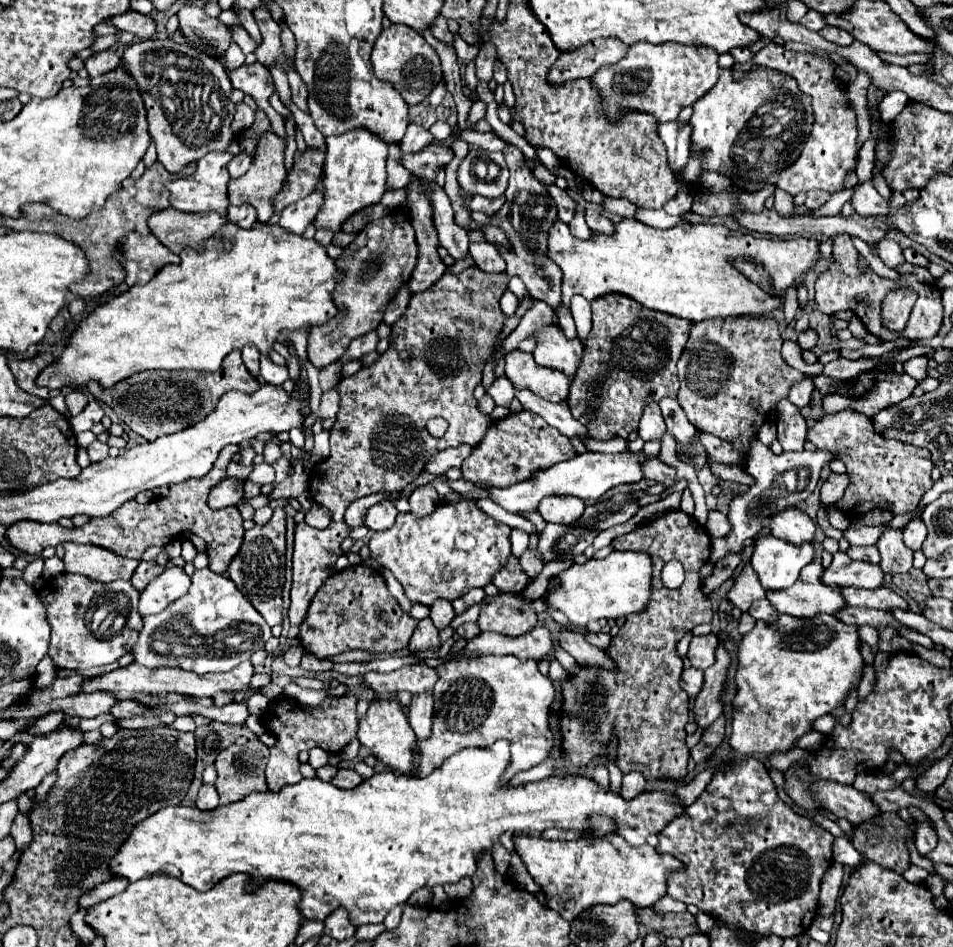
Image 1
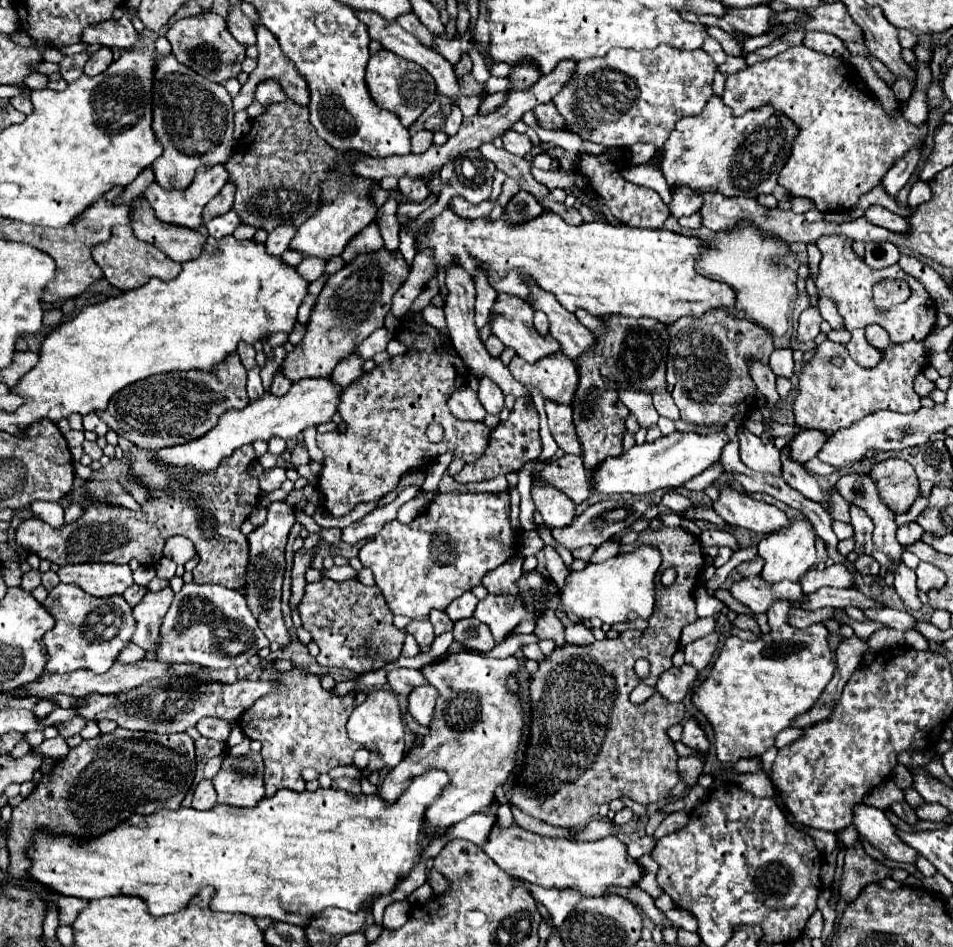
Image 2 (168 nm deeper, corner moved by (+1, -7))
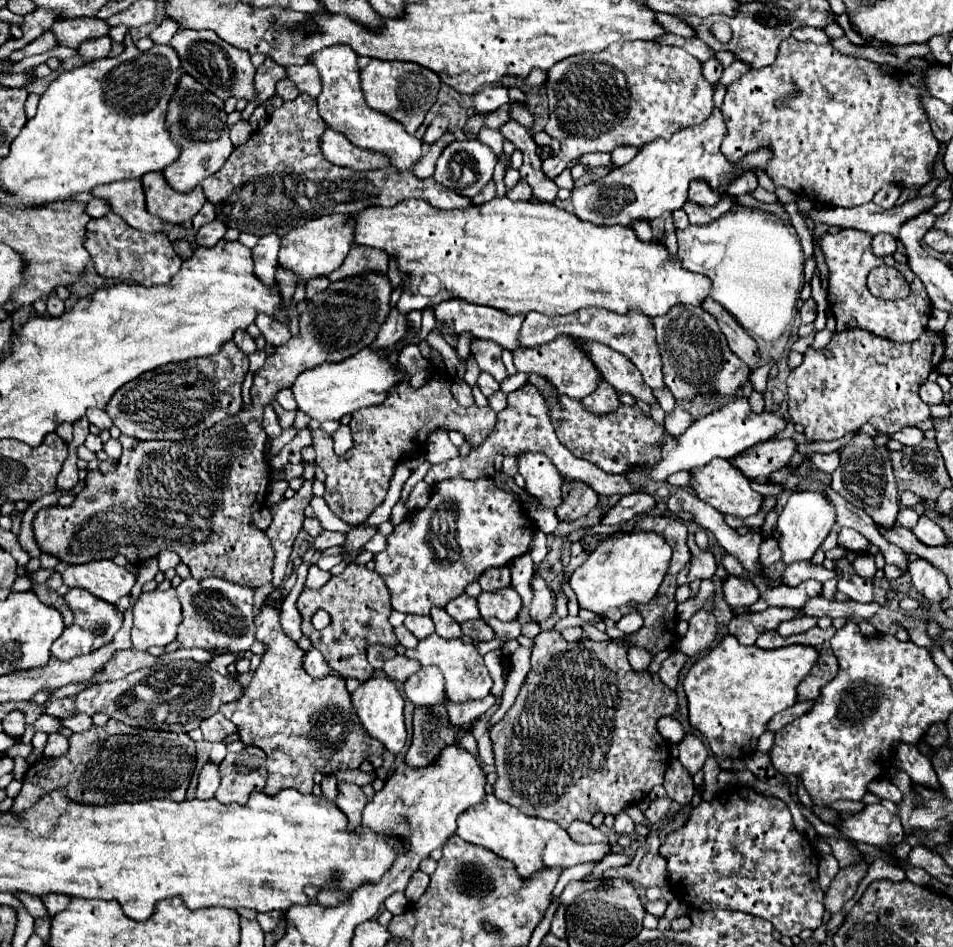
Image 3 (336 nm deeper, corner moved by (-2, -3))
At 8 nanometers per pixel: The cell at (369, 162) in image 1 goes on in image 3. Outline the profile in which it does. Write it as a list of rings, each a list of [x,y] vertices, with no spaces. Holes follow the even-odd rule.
[[[329,214],[311,220],[301,228],[293,228],[287,236],[281,238],[279,264],[283,268],[293,270],[303,280],[309,280],[313,276],[329,276],[343,264],[347,252],[351,250],[353,232],[355,232],[353,214]]]

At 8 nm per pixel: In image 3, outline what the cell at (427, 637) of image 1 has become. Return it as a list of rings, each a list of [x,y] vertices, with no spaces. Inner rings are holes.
[[[409,614],[403,624],[405,624],[407,630],[411,630],[419,640],[429,638],[429,636],[435,632],[435,626],[433,626],[431,616],[415,616],[415,614]]]

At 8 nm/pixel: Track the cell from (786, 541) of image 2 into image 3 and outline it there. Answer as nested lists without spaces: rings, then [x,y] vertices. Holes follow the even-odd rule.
[[[809,490],[809,492],[791,494],[789,502],[785,504],[785,508],[783,508],[783,512],[779,514],[779,520],[777,520],[777,530],[779,530],[777,542],[779,542],[779,548],[781,548],[781,562],[787,566],[787,564],[793,564],[793,562],[811,560],[815,550],[821,546],[821,542],[831,532],[833,524],[835,524],[835,510],[821,492]]]

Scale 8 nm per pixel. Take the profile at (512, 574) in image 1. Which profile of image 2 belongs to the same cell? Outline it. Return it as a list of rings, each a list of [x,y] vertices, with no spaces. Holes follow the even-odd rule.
[[[514,554],[506,564],[488,572],[482,578],[482,586],[488,594],[518,594],[518,580],[522,578],[522,562],[520,554]]]

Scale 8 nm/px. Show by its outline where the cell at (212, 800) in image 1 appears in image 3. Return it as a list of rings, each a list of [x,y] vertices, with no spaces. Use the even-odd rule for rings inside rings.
[[[207,762],[199,774],[199,786],[197,786],[197,798],[209,800],[213,798],[215,790],[219,788],[219,766],[213,762]]]

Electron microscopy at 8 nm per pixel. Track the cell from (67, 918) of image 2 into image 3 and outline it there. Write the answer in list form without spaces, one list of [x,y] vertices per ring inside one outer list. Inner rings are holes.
[[[49,894],[45,898],[41,896],[41,900],[45,902],[45,906],[47,906],[47,910],[49,910],[51,916],[63,912],[69,906],[69,902],[71,902],[71,898],[69,896],[63,896],[63,894]]]

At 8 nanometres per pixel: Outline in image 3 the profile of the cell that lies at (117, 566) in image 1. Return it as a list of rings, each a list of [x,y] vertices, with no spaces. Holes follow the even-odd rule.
[[[93,560],[79,566],[67,566],[63,582],[69,588],[83,588],[105,602],[117,604],[117,600],[135,586],[135,576],[113,560]]]

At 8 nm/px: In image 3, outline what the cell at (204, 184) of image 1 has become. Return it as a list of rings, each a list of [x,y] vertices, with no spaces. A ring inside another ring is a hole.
[[[147,172],[141,180],[147,198],[147,210],[171,224],[183,224],[191,220],[207,200],[201,186],[185,194],[173,190],[161,172]]]

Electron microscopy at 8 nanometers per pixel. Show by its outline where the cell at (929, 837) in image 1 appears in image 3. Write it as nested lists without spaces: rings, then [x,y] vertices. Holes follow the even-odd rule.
[[[873,780],[873,784],[869,784],[869,792],[877,794],[883,800],[891,800],[895,804],[899,804],[903,800],[901,790],[891,780]]]

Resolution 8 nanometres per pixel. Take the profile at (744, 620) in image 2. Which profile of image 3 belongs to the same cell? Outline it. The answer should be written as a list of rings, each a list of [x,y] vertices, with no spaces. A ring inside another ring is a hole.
[[[767,608],[765,612],[757,612],[757,614],[741,614],[741,616],[733,616],[733,620],[729,622],[729,634],[733,634],[741,644],[755,644],[757,636],[767,632],[767,630],[775,630],[781,622],[785,620],[793,620],[799,616],[799,610],[793,608]]]

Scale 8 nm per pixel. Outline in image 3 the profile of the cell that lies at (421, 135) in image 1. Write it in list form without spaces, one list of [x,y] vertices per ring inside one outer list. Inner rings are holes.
[[[435,118],[431,124],[429,124],[429,128],[427,128],[427,132],[425,132],[425,136],[423,136],[423,142],[437,142],[443,134],[447,132],[447,120],[445,118]]]

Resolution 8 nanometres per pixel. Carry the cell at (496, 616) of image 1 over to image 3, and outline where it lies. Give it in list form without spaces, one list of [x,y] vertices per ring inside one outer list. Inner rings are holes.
[[[505,588],[501,592],[481,592],[477,596],[477,604],[483,618],[515,620],[521,610],[521,596],[513,588]]]

